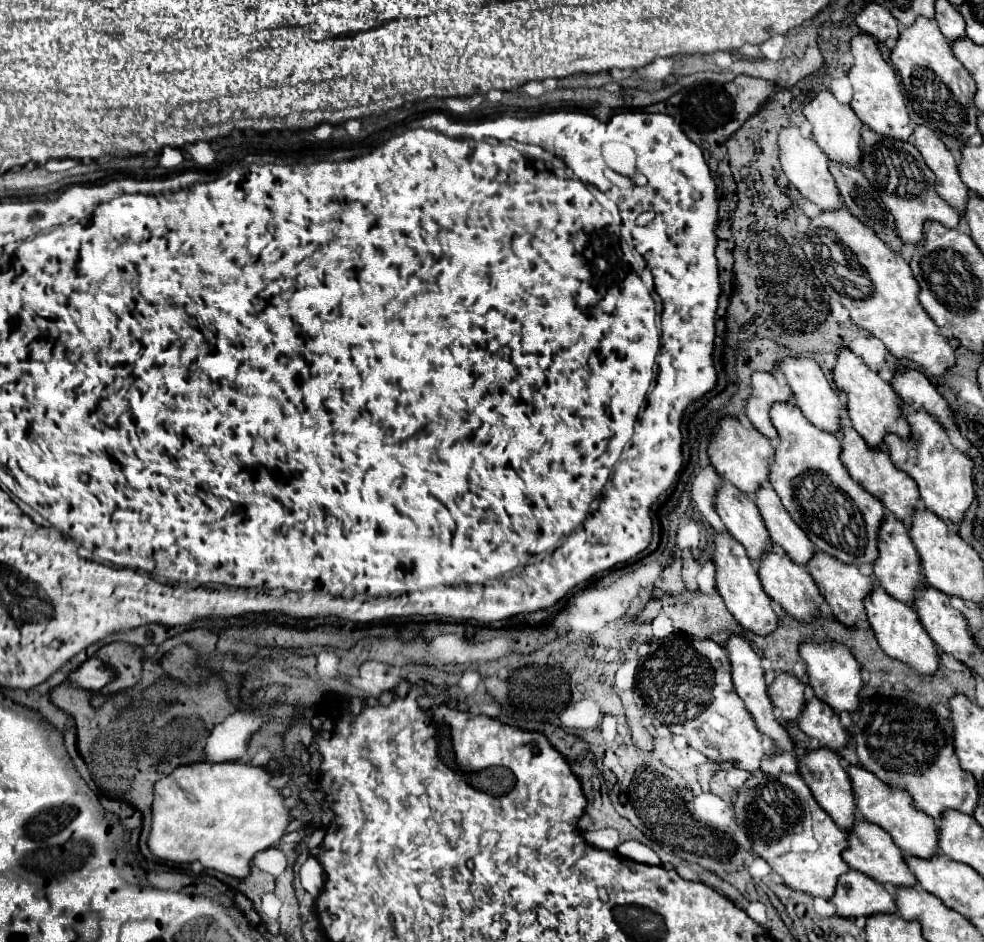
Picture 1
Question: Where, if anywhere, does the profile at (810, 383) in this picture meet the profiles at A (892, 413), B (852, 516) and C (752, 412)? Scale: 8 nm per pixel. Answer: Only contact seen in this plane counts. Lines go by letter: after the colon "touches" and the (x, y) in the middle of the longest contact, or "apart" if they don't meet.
A: touches (836, 389)
B: touches (810, 421)
C: touches (788, 386)

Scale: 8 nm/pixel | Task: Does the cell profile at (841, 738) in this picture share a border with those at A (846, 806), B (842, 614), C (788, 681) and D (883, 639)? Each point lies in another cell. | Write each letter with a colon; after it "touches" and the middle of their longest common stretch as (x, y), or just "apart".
A: touches (828, 748)
B: apart
C: touches (802, 709)
D: apart

